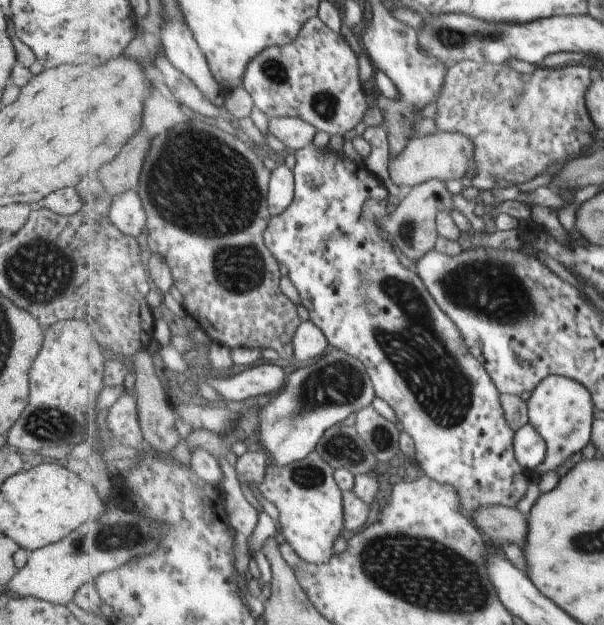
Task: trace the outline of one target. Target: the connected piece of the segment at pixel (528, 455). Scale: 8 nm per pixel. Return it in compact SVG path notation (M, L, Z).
M525 423L517 430L517 456L526 470L537 468L547 456L547 441L531 423Z

